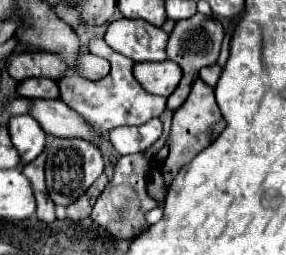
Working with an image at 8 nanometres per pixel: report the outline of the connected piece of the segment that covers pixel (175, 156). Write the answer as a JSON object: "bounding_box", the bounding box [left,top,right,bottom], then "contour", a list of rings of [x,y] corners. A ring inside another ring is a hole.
{"bounding_box":[147,78,223,200],"contour":[[[201,78],[195,80],[189,98],[187,98],[185,104],[173,114],[171,134],[169,134],[169,138],[167,138],[169,156],[167,156],[167,160],[165,160],[165,164],[163,164],[163,176],[165,176],[165,180],[155,182],[155,178],[151,178],[149,184],[147,184],[147,186],[151,188],[149,194],[151,194],[155,200],[163,200],[163,198],[165,198],[165,192],[167,192],[167,186],[169,186],[169,182],[175,178],[177,170],[179,170],[181,166],[189,164],[189,162],[195,158],[195,154],[199,154],[203,148],[207,148],[207,146],[211,144],[211,138],[209,138],[207,134],[209,134],[211,126],[213,126],[215,122],[219,122],[221,118],[223,118],[223,116],[221,116],[221,110],[219,110],[219,106],[217,106],[217,102],[215,102],[215,92],[213,92],[213,88],[207,86]]]}

